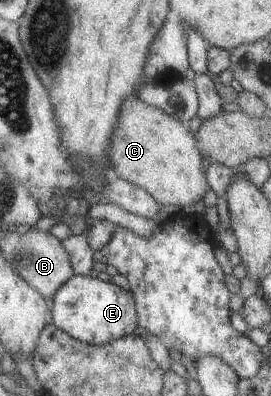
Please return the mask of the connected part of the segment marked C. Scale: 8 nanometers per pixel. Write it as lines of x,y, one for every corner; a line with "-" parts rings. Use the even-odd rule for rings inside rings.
132,95
122,103
121,117
115,126
112,144
109,146
109,166
114,177
122,177
143,188
159,205
174,205
179,211
191,212
191,202
201,199
206,190
210,189
205,172
200,171
202,159
195,138
180,121
167,115
163,110
142,102
138,95

